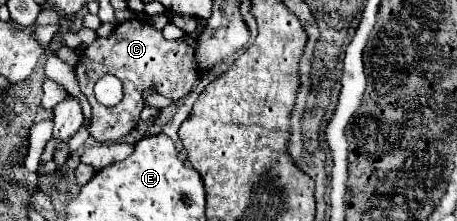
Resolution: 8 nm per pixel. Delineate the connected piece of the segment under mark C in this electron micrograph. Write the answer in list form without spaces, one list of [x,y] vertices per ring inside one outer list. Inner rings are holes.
[[[132,18],[118,24],[112,36],[98,38],[84,48],[84,56],[76,66],[76,78],[92,106],[90,134],[98,142],[116,142],[138,124],[142,112],[142,98],[148,88],[154,88],[158,94],[174,102],[184,98],[192,90],[192,86],[196,84],[196,80],[192,80],[192,46],[186,40],[166,40],[162,32],[148,22]],[[106,74],[114,74],[122,82],[124,90],[124,98],[112,108],[100,104],[94,98],[96,80]]]

